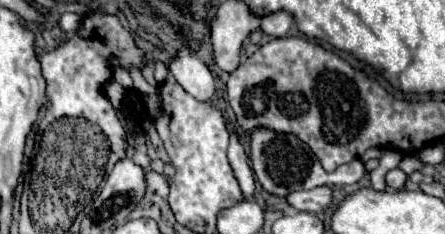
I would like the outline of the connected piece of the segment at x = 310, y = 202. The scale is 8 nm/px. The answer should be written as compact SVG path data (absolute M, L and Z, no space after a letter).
M318 186L318 188L312 188L312 190L304 190L304 192L292 192L284 200L296 210L316 214L316 212L328 208L330 198L332 198L330 188L328 186Z

